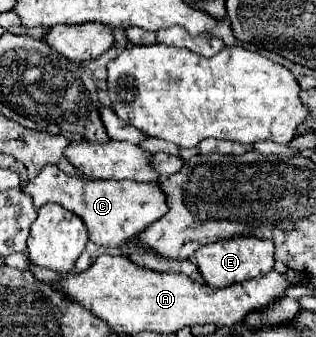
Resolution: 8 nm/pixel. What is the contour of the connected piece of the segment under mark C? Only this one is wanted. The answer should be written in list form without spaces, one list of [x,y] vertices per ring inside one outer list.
[[[55,165],[43,167],[43,171],[31,179],[23,191],[31,195],[33,205],[39,209],[45,203],[57,203],[73,213],[77,213],[87,225],[89,239],[103,247],[123,247],[131,237],[139,235],[155,219],[161,219],[169,207],[159,183],[139,183],[139,181],[99,181],[69,177]]]

